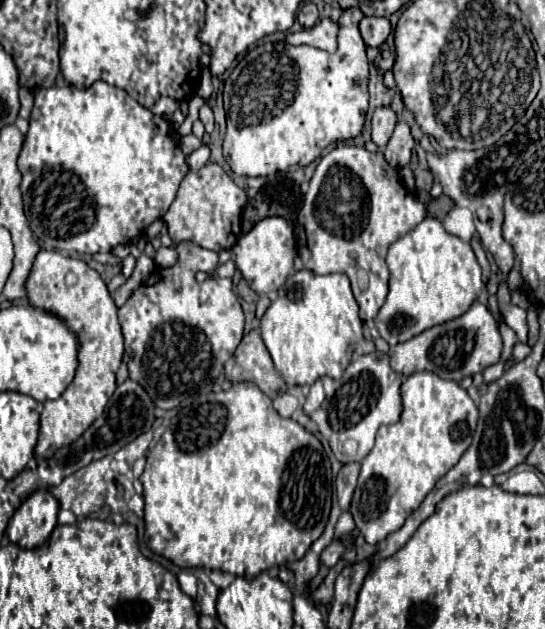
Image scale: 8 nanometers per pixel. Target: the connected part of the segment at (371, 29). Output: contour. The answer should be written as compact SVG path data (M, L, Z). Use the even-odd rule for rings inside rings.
M363 17L359 23L361 36L367 46L379 48L391 33L391 24L385 17Z

